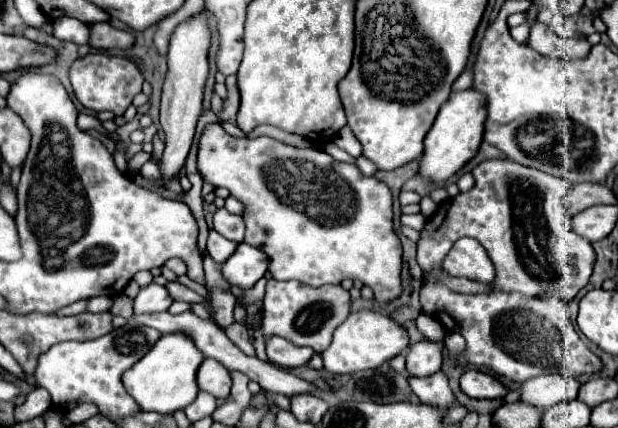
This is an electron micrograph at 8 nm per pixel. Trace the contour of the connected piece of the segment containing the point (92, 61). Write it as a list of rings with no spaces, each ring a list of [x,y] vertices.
[[[87,54],[83,58],[77,58],[69,68],[69,80],[77,100],[85,108],[91,108],[95,112],[111,110],[117,116],[123,116],[123,112],[131,106],[133,96],[141,92],[143,84],[141,70],[131,60],[107,54]]]

